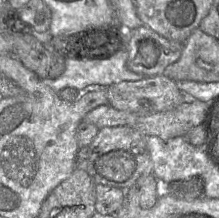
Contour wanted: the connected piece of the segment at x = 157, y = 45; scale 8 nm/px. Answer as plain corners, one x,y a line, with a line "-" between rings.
119,26
121,43
125,44
128,52
127,68
145,77
163,75
165,69
175,63
181,56
183,43
171,41
159,35
147,26
128,29

